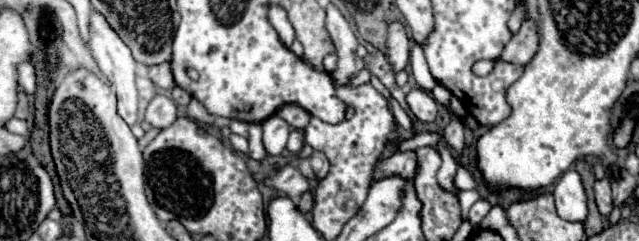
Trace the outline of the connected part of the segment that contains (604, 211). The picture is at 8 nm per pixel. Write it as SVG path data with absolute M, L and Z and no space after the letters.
M602 178L594 184L594 194L596 194L596 204L598 204L598 210L602 216L608 216L614 208L612 204L612 192L610 192L610 180L608 178Z

